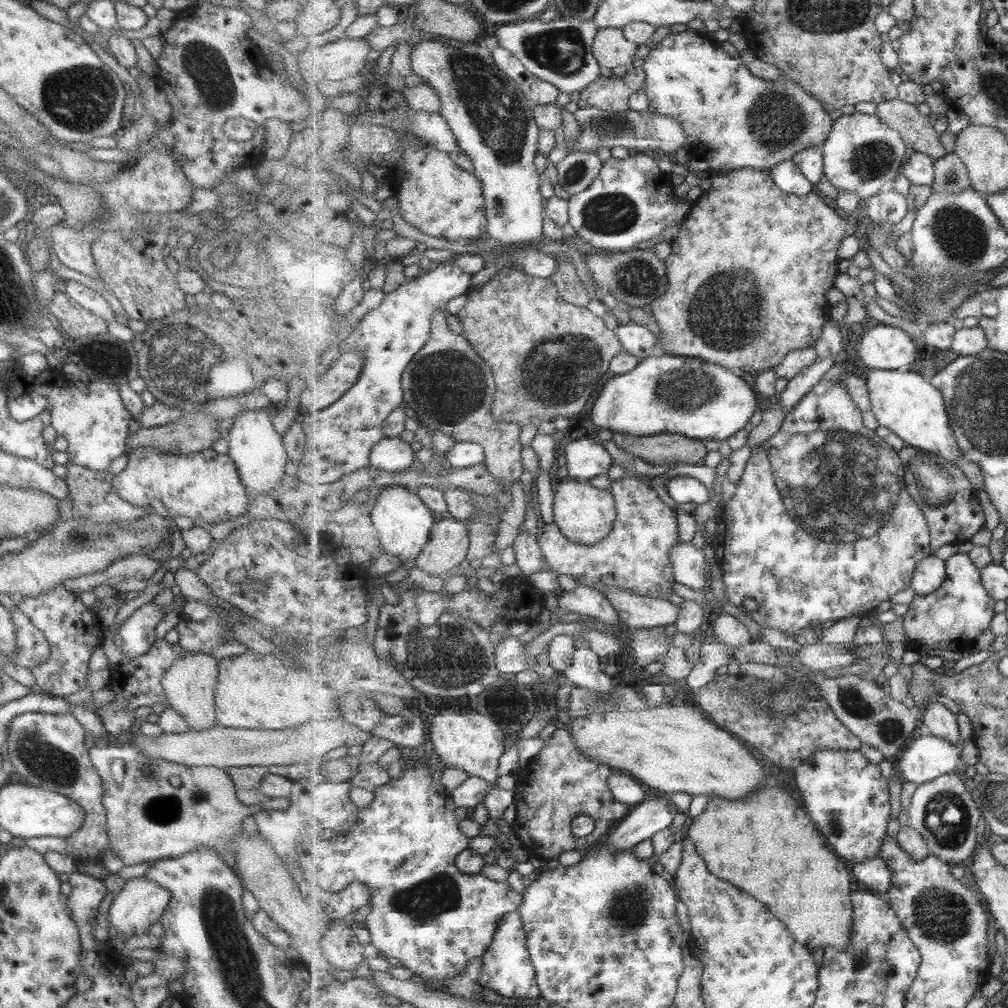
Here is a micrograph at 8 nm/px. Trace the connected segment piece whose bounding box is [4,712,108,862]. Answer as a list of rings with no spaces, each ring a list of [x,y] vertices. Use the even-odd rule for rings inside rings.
[[[23,712],[9,722],[4,751],[13,770],[26,785],[68,796],[84,810],[81,826],[65,836],[64,841],[74,850],[69,855],[75,862],[101,862],[99,851],[108,848],[102,784],[83,745],[83,736],[85,729],[70,713]]]

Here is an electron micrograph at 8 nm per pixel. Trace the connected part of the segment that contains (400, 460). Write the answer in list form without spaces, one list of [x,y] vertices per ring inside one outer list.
[[[385,437],[373,448],[370,464],[381,471],[403,472],[415,462],[415,452],[411,442],[401,437]]]

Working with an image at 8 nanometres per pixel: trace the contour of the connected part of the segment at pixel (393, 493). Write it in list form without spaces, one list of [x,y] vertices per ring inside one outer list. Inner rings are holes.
[[[393,485],[379,489],[373,500],[371,521],[379,534],[382,547],[392,555],[401,557],[402,560],[415,561],[432,535],[433,525],[438,519],[435,512],[421,500],[417,488],[413,486]]]

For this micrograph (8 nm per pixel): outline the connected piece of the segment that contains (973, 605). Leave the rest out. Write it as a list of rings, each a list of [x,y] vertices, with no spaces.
[[[955,553],[946,560],[948,579],[935,591],[927,596],[914,595],[904,618],[908,640],[917,642],[919,648],[926,650],[947,650],[966,654],[975,644],[975,638],[990,630],[995,613],[995,599],[989,596],[984,587],[982,571],[970,557],[970,553]]]

